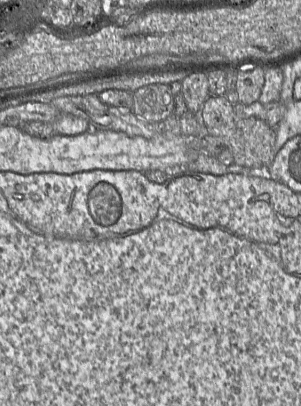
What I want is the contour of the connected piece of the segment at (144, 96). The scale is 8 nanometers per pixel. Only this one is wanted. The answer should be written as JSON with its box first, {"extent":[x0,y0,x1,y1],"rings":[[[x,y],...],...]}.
{"extent":[132,84,174,122],"rings":[[[151,84],[133,93],[132,112],[147,122],[159,122],[173,113],[174,95],[169,85]]]}

